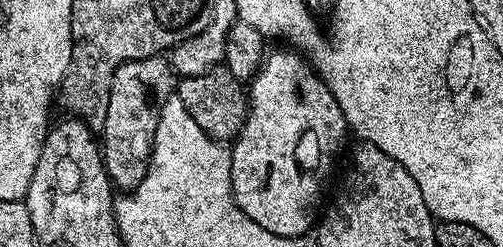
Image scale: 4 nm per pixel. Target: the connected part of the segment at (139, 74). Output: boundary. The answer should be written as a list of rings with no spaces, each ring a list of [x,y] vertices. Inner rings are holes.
[[[164,57],[124,62],[111,80],[107,116],[103,127],[103,157],[109,181],[118,191],[136,191],[147,176],[153,156],[153,141],[161,123],[161,109],[175,94],[175,73]]]

